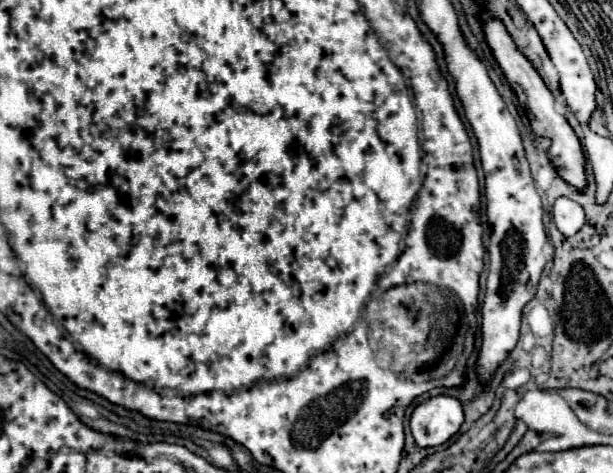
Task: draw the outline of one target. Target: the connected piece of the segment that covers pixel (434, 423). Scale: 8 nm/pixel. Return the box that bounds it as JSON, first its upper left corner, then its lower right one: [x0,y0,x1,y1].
[411,396,465,448]

